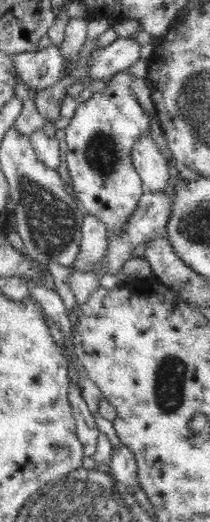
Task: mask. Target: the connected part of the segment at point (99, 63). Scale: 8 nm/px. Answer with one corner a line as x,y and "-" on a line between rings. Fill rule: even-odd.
130,37
118,38
102,49
94,49
87,57
89,80
107,80
115,73
132,67
142,57
141,48

